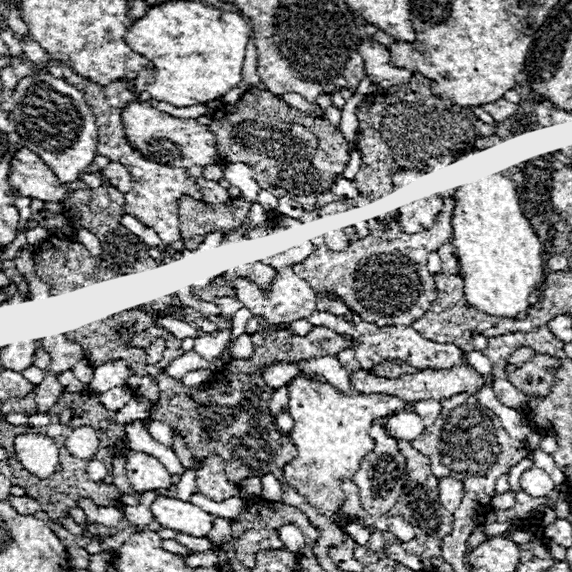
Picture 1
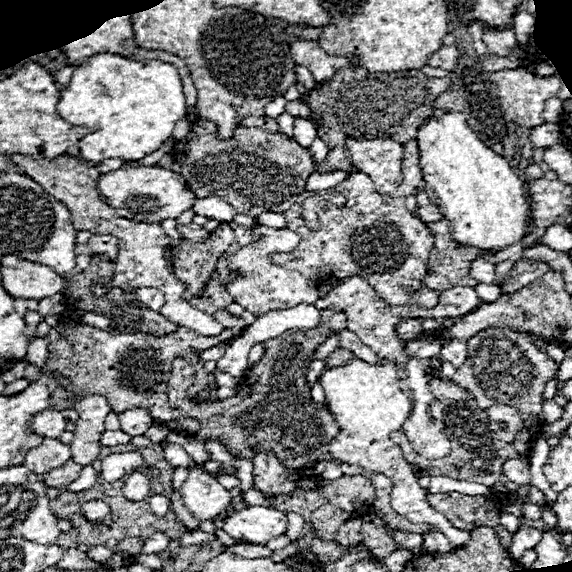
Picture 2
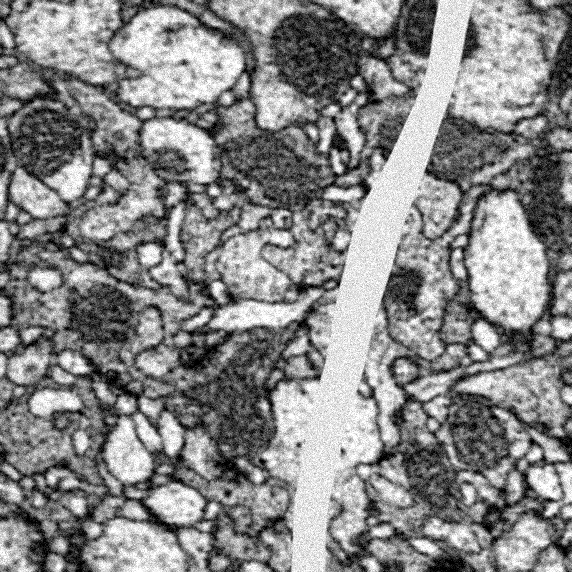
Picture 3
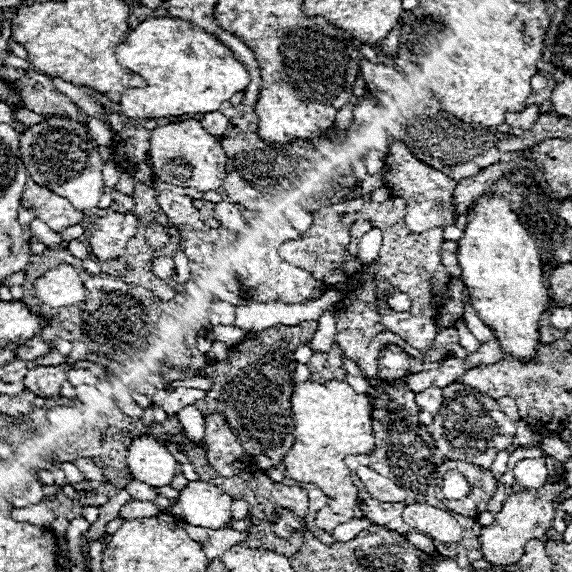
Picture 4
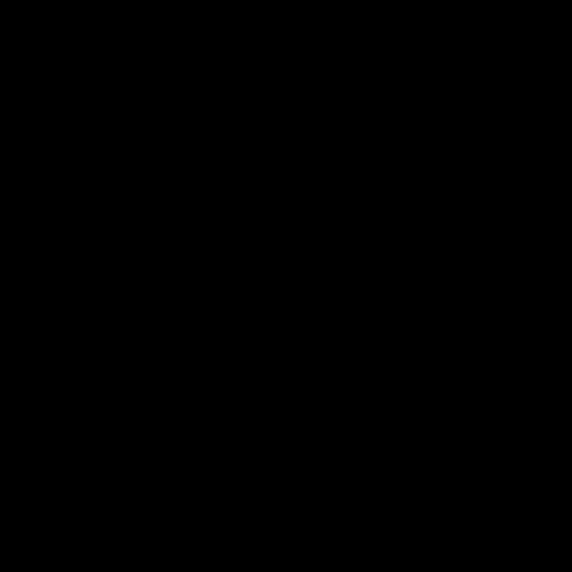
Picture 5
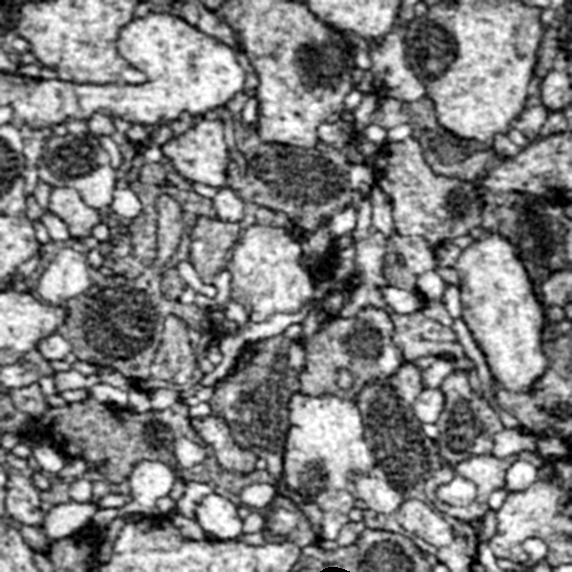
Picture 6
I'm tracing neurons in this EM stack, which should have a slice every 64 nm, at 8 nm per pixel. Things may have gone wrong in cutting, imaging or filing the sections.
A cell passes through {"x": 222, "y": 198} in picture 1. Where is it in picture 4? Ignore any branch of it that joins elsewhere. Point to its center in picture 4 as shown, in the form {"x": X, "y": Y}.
{"x": 206, "y": 210}

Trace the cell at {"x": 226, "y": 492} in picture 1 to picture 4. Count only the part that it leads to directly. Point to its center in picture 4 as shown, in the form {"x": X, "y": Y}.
{"x": 224, "y": 454}

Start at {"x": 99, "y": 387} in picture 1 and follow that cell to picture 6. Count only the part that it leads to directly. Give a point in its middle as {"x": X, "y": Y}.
{"x": 73, "y": 380}

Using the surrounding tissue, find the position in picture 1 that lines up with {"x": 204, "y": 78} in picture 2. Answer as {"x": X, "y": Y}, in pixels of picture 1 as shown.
{"x": 270, "y": 48}

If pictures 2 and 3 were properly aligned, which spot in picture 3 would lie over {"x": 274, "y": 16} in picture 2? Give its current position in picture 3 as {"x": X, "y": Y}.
{"x": 356, "y": 25}

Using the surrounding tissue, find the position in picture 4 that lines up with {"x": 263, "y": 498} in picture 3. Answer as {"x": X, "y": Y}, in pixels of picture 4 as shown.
{"x": 282, "y": 496}

